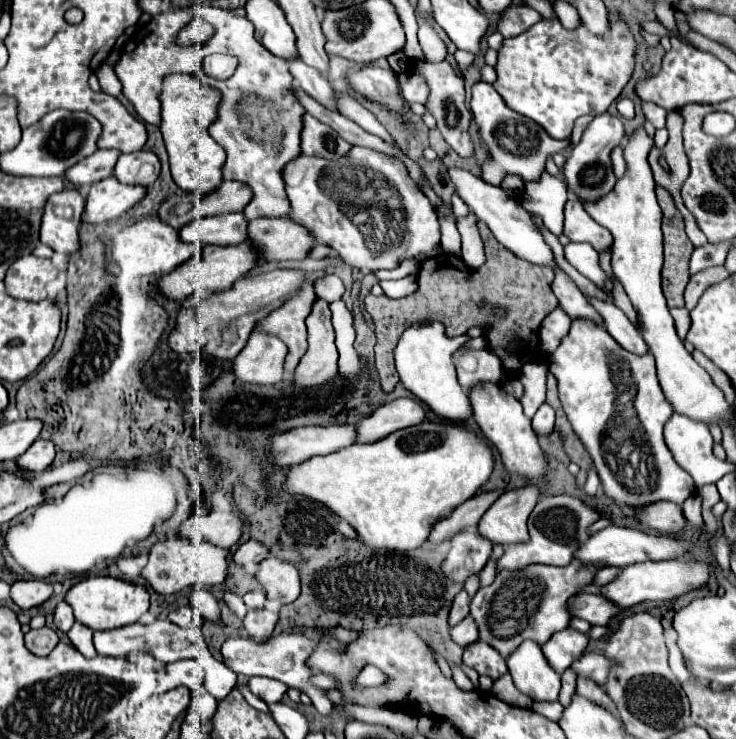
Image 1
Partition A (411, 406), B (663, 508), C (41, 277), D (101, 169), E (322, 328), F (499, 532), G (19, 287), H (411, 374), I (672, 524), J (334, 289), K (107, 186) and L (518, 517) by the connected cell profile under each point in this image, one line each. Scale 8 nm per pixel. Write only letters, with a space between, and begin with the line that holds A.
A
B I
C G
D
E
F L
H
J
K

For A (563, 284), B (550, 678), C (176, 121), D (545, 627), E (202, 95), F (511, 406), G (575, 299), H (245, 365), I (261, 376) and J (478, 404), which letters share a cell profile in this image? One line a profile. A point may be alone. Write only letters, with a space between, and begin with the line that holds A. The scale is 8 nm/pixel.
A G
B
C E
D
F J
H I

